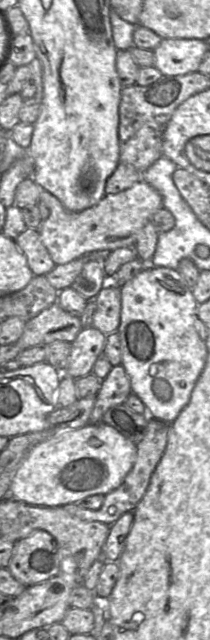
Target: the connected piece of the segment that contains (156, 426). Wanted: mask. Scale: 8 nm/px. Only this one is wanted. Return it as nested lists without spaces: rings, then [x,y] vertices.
[[[148,417],[148,424],[143,439],[137,444],[137,455],[134,464],[119,487],[104,497],[104,502],[98,510],[80,507],[78,504],[67,504],[63,508],[73,516],[84,521],[98,521],[112,525],[124,513],[133,511],[144,496],[150,482],[151,475],[159,463],[168,439],[169,424],[153,417]]]

